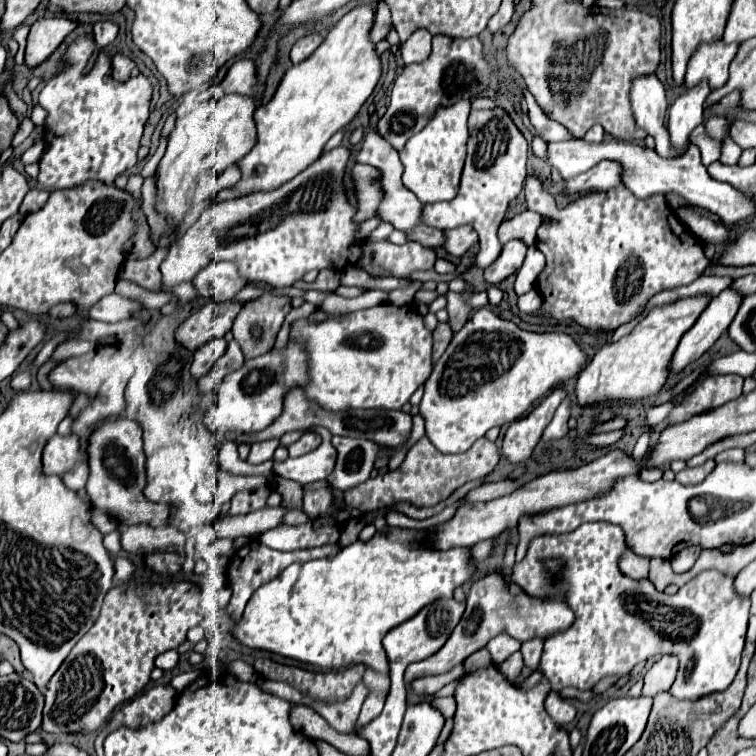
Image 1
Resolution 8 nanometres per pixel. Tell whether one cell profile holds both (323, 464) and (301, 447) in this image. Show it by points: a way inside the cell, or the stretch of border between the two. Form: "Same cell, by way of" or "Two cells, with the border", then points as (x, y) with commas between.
Two cells, with the border (290, 457), (304, 456), (309, 452), (313, 452), (315, 448), (321, 445), (323, 438), (313, 429)

